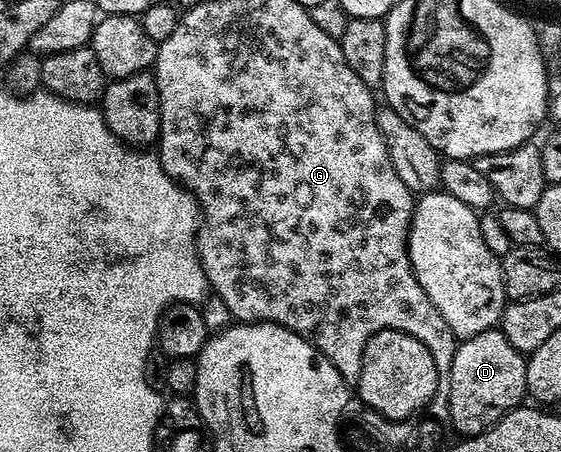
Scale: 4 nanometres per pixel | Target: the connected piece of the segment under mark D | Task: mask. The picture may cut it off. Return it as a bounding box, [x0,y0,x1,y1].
[449,328,528,436]

